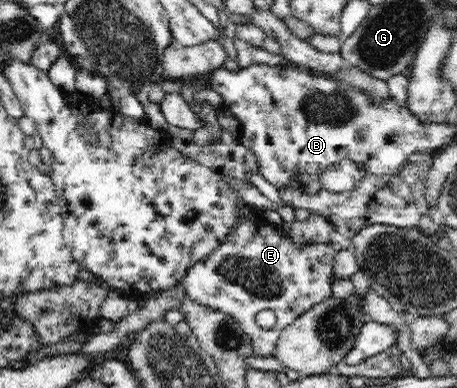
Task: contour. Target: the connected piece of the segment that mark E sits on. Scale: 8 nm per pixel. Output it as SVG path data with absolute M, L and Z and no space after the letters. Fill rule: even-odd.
M243 217L234 228L231 228L231 235L227 236L223 244L219 244L219 248L215 248L207 258L187 268L181 284L193 302L210 310L224 312L238 322L244 334L251 340L253 355L271 357L274 355L280 332L285 327L290 326L315 304L323 303L327 298L334 296L331 282L333 282L333 264L337 252L329 244L305 244L303 247L295 247L282 229L273 228L262 217L255 219ZM261 310L273 310L275 313L276 322L272 328L265 329L255 321L255 316Z

